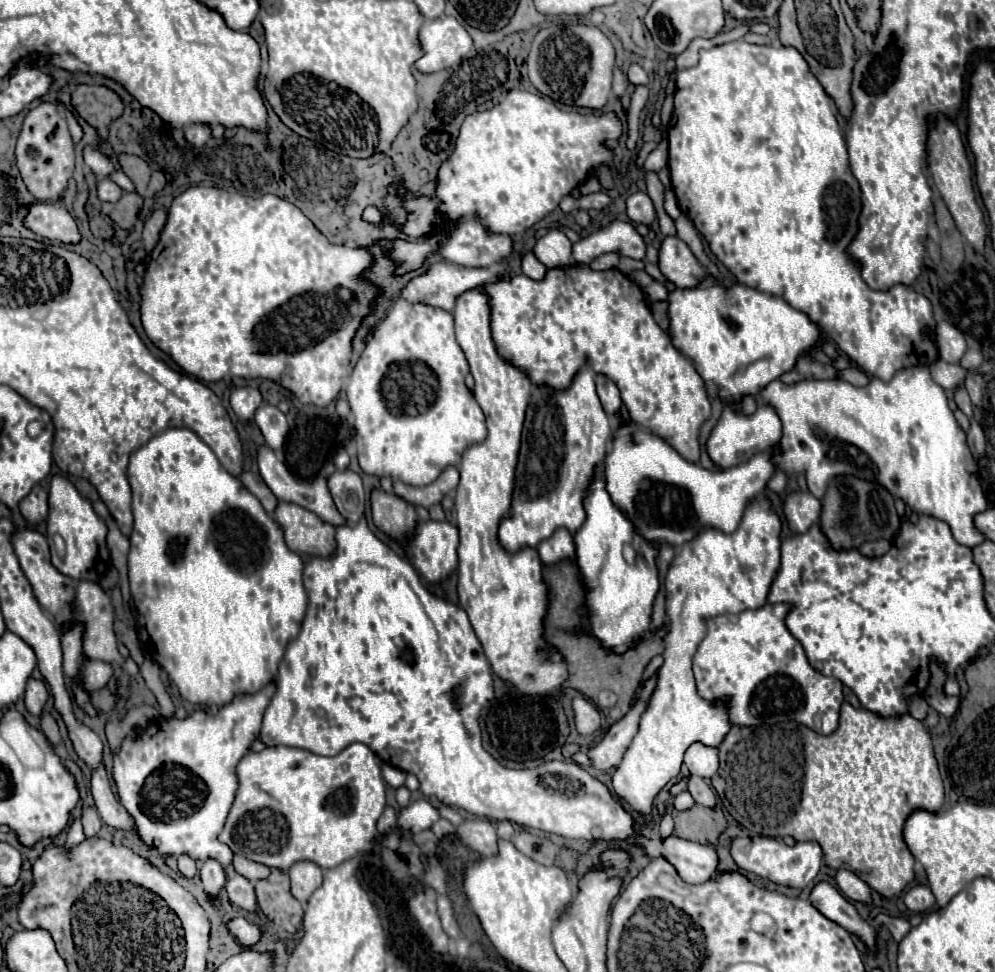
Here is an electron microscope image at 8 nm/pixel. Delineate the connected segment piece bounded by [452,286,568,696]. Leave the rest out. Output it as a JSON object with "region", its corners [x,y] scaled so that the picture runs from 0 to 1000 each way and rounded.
{"region":[[[482,294],[462,302],[458,309],[458,317],[454,321],[458,329],[458,350],[468,364],[472,385],[476,387],[476,393],[478,393],[476,407],[484,424],[488,426],[488,438],[490,438],[488,453],[470,459],[464,467],[464,477],[462,477],[462,498],[460,498],[458,514],[456,514],[458,541],[462,545],[460,615],[462,615],[462,623],[468,628],[474,640],[474,646],[480,658],[484,660],[486,673],[490,681],[494,683],[494,689],[509,702],[517,704],[527,714],[557,714],[559,716],[563,714],[563,704],[569,700],[571,691],[563,673],[553,669],[545,656],[545,638],[549,632],[549,601],[545,601],[545,582],[543,582],[541,570],[537,564],[527,564],[525,568],[519,568],[519,570],[505,568],[505,562],[501,560],[501,553],[498,553],[501,537],[513,525],[513,506],[517,502],[517,477],[521,473],[523,444],[527,436],[527,426],[529,426],[535,393],[525,379],[517,377],[513,370],[501,364],[498,354],[494,350],[492,321],[494,321],[492,305]]]}

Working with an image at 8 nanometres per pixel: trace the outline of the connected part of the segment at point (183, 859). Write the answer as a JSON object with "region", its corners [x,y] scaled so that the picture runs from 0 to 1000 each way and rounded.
{"region":[[[181,879],[179,881],[179,895],[187,901],[187,903],[195,903],[197,895],[199,895],[199,889],[197,885],[193,885],[189,879]]]}

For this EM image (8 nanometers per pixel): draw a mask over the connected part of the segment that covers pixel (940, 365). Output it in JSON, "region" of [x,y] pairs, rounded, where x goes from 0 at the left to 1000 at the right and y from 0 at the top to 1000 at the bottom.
{"region":[[[941,370],[935,377],[935,385],[937,385],[937,391],[943,397],[947,397],[947,399],[961,399],[969,391],[969,387],[973,383],[967,381],[963,374],[953,374],[949,370]]]}

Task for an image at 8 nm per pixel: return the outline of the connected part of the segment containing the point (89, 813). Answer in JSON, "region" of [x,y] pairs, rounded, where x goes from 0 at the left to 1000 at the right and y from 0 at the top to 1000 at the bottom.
{"region":[[[94,829],[84,831],[84,835],[82,835],[82,848],[84,848],[84,858],[86,858],[88,862],[94,860],[94,858],[101,854],[103,844],[101,844],[101,840],[98,840],[98,835],[96,835]]]}

